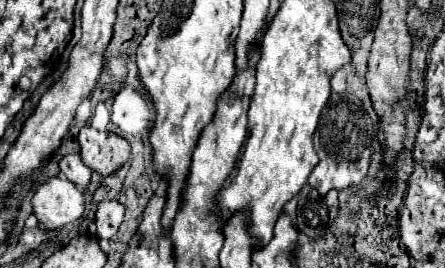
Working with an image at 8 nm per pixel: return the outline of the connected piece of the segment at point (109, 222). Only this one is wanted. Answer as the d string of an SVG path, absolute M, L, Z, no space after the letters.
M102 200L96 210L96 226L98 226L96 236L102 240L110 240L118 232L122 218L124 206L118 200Z

